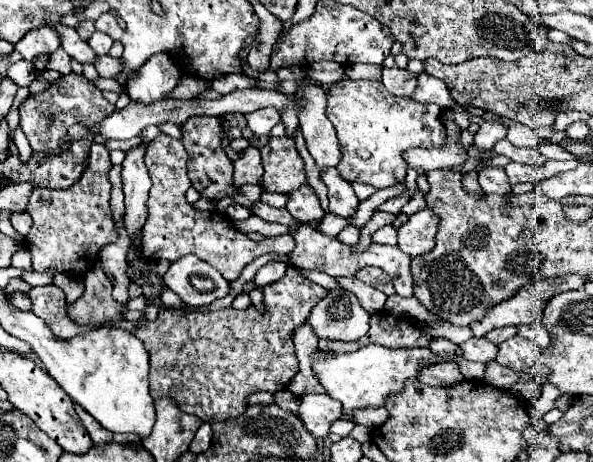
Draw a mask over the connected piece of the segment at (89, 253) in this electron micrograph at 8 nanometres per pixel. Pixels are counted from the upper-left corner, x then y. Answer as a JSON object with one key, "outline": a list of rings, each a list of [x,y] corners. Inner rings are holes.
{"outline":[[[93,144],[89,166],[77,184],[67,190],[33,188],[27,206],[27,212],[33,216],[33,226],[25,240],[33,256],[34,271],[55,268],[57,272],[83,276],[95,264],[101,246],[117,240],[115,224],[109,216],[109,170],[109,150],[103,144]]]}

